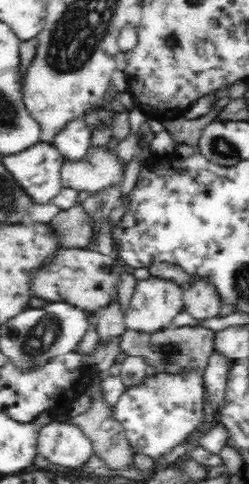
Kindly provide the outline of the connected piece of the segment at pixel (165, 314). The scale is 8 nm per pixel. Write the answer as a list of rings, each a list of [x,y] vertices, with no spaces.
[[[158,277],[136,280],[134,293],[124,315],[127,329],[154,334],[173,327],[176,317],[183,311],[183,287]]]

